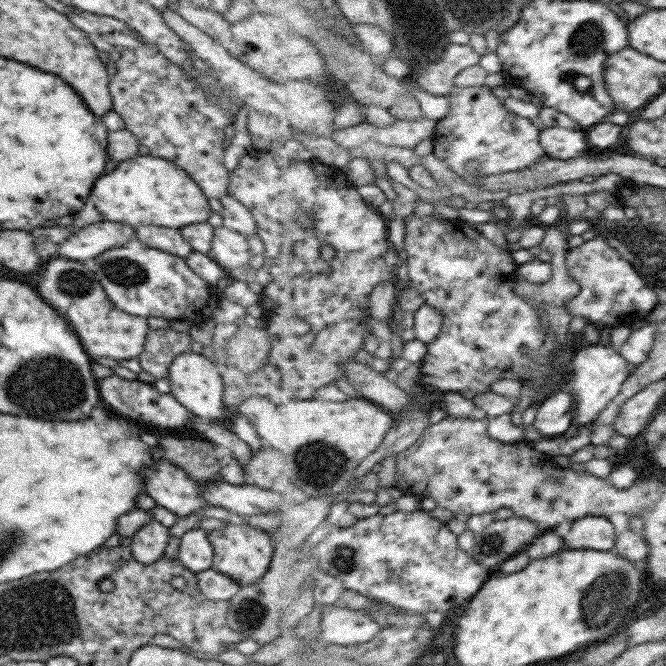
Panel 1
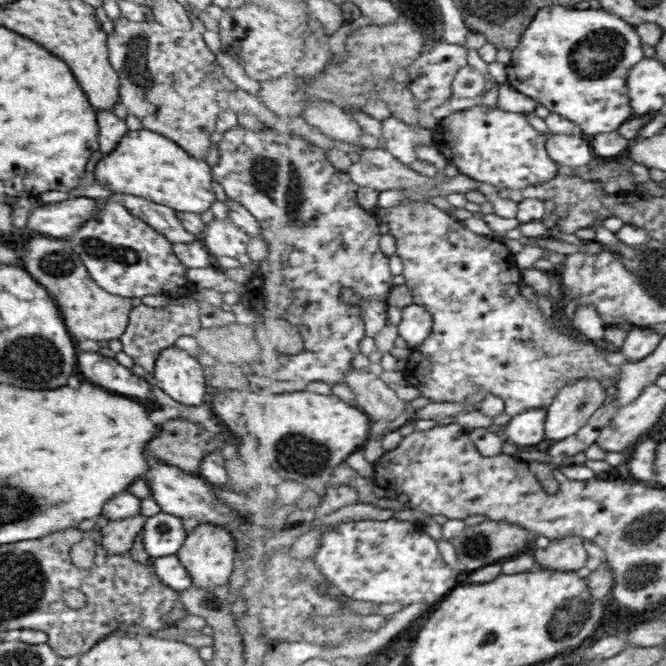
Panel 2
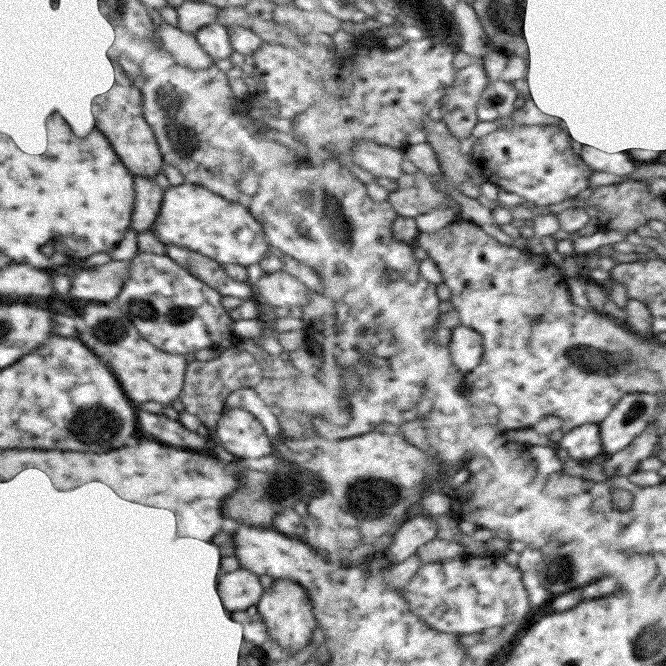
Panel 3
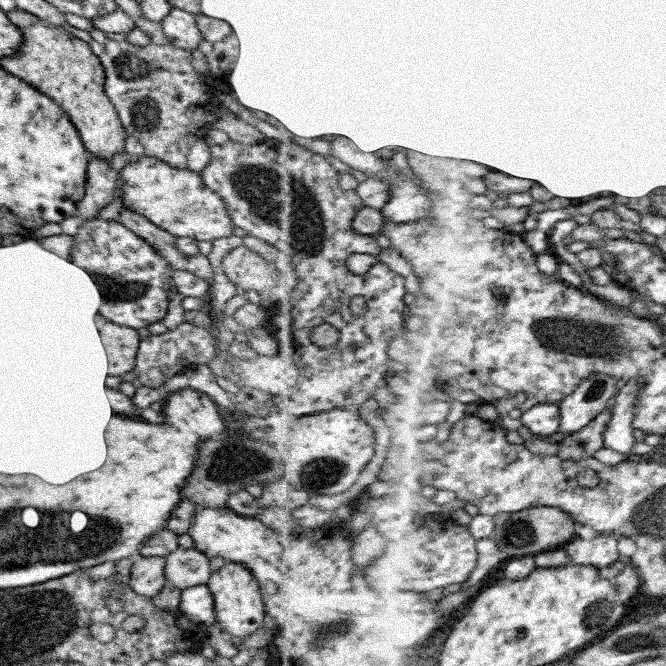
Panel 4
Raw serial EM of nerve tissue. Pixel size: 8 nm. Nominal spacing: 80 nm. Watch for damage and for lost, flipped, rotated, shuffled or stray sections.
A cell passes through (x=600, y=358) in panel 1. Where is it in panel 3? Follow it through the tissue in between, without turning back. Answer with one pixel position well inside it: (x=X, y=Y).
(x=633, y=415)

